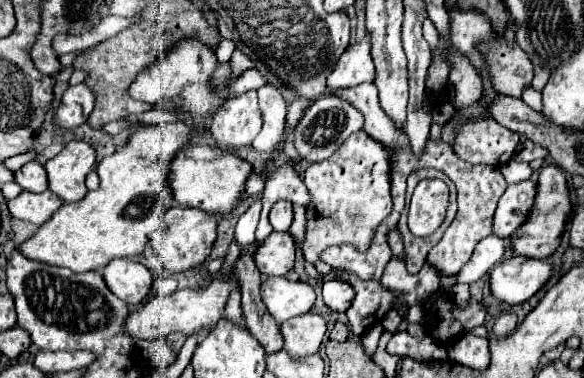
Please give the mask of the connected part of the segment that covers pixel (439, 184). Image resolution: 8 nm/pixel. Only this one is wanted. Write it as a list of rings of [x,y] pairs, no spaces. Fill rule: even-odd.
[[[424,178],[410,200],[408,228],[414,236],[430,236],[444,220],[448,186],[440,178]]]

